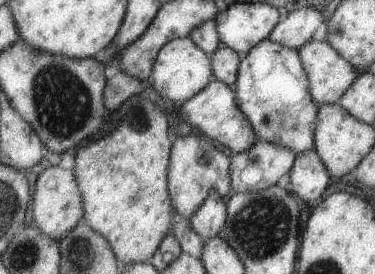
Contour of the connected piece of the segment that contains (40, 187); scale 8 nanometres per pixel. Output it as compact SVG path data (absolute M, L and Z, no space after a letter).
M54 165L44 169L36 178L35 190L32 192L32 214L33 222L46 236L60 240L61 236L69 231L76 223L83 218L81 194L76 184L75 174L71 169L64 169Z

